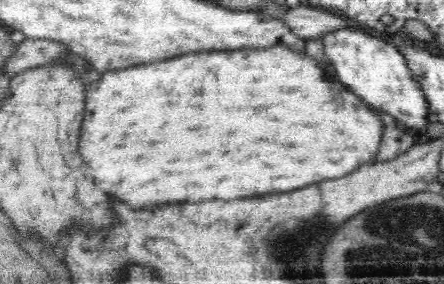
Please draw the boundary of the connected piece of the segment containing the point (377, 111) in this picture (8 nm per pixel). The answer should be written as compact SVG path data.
M370 107L371 112L381 120L382 137L379 138L378 149L373 154L376 162L394 160L409 148L412 148L414 140L410 134L405 132L405 129L396 123L395 118L380 108Z

